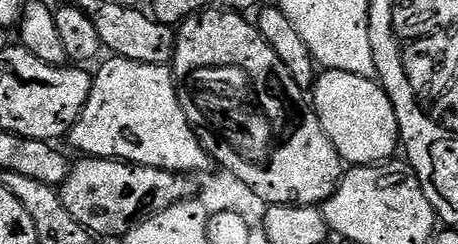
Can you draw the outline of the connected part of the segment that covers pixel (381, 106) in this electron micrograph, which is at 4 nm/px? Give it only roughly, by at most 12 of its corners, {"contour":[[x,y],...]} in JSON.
{"contour":[[332,69],[315,114],[348,166],[382,165],[401,145],[378,80]]}

